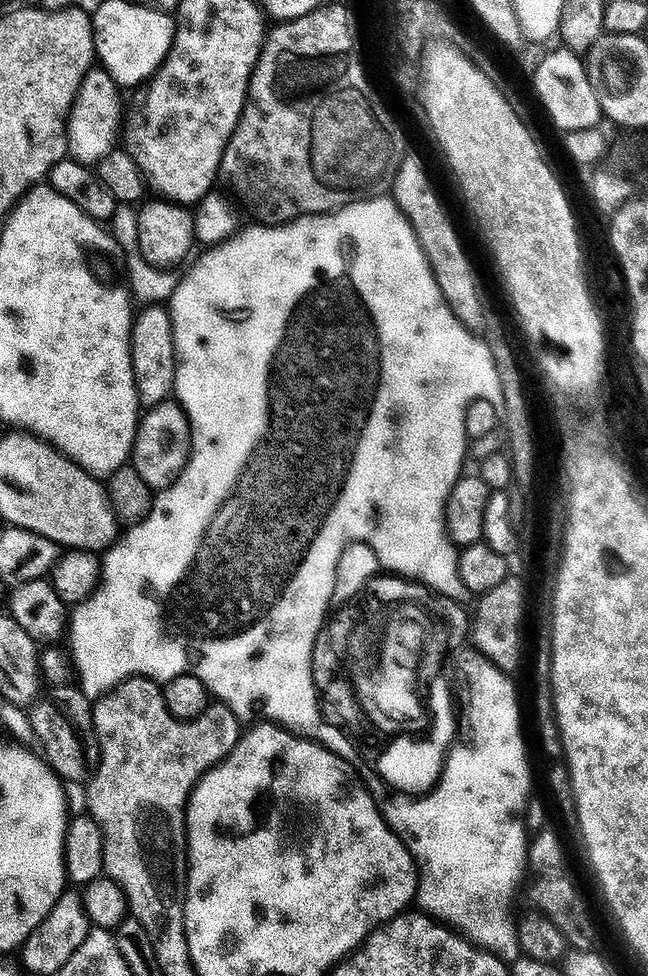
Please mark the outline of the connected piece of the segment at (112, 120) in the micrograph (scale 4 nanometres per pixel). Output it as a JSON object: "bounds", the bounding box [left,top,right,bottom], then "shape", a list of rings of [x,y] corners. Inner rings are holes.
{"bounds":[68,70,126,166],"shape":[[[103,70],[89,72],[78,90],[72,113],[68,115],[68,156],[71,159],[77,160],[80,164],[92,166],[118,147],[118,141],[122,136],[122,125],[126,119],[126,104],[124,108],[124,100],[120,95],[122,95],[122,89],[114,82],[110,73]]]}

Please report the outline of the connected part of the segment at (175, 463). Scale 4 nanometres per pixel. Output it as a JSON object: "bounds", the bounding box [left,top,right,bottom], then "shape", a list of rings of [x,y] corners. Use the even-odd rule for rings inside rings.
{"bounds":[130,398,192,490],"shape":[[[169,398],[163,404],[154,405],[143,413],[140,427],[136,430],[136,443],[132,446],[130,457],[131,467],[153,490],[163,490],[176,483],[176,477],[184,471],[188,465],[188,459],[192,457],[192,427],[188,421],[188,415],[175,399]]]}

